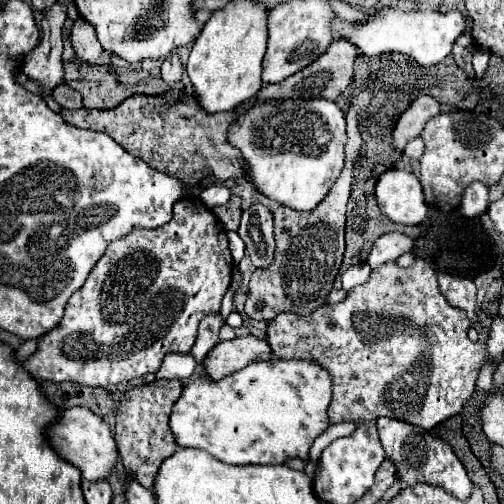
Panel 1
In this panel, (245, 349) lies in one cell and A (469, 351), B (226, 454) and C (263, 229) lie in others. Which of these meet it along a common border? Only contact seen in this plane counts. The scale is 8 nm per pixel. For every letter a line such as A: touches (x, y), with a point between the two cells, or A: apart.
A: touches (269, 345)
B: touches (238, 370)
C: apart

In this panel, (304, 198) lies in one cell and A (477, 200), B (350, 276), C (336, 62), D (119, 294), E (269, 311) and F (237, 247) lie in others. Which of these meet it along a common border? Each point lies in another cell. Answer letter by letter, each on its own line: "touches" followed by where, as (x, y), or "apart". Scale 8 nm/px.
A: apart
B: apart
C: touches (294, 99)
D: apart
E: touches (335, 178)
F: apart

